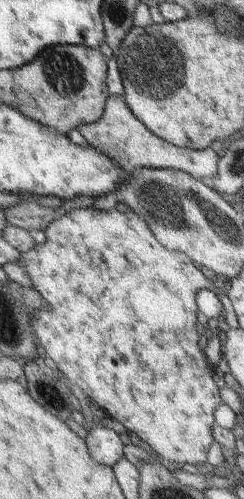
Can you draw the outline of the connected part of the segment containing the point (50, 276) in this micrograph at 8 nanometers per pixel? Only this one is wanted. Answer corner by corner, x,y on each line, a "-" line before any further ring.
76,209
59,217
44,232
44,243
34,244
32,249
19,253
16,261
26,271
31,287
50,305
48,309
34,311
29,317
38,352
46,353
70,383
78,385
106,416
144,441
156,457
160,455
176,467
190,470
202,465
212,445
212,413
222,401
212,381
209,363
198,347
194,297
201,289
214,287
213,283
186,255
166,251
158,245
146,223
132,211

